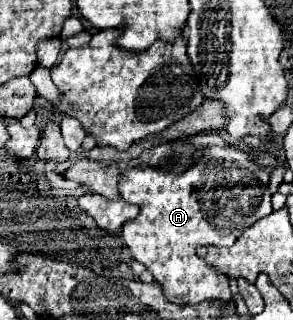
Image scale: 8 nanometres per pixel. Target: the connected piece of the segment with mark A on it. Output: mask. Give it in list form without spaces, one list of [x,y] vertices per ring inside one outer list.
[[[202,146],[200,158],[188,166],[182,174],[174,174],[160,168],[148,168],[148,170],[126,170],[118,178],[120,196],[140,206],[140,214],[134,220],[124,222],[122,226],[122,238],[126,246],[130,248],[134,260],[146,264],[146,268],[152,272],[154,280],[164,288],[164,294],[170,302],[176,304],[200,304],[204,300],[220,298],[230,300],[230,288],[228,288],[228,276],[214,270],[214,266],[208,266],[204,260],[196,256],[196,246],[200,244],[218,244],[218,246],[232,246],[234,240],[256,220],[268,216],[272,212],[270,206],[270,190],[268,190],[268,170],[258,166],[248,158],[246,152],[242,152],[236,146]]]

